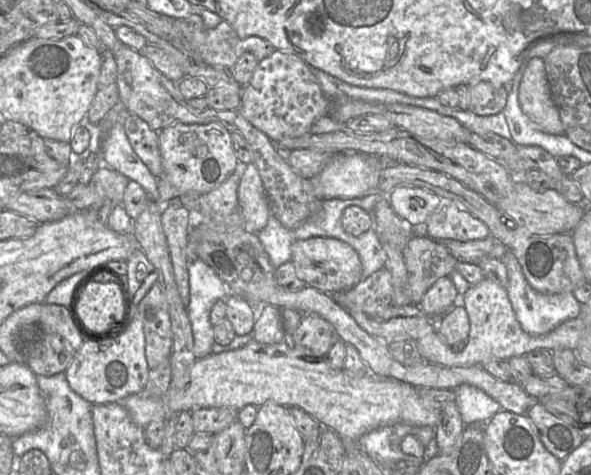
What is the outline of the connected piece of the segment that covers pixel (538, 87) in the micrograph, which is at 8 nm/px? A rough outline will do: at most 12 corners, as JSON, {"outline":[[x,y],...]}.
{"outline":[[541,40],[519,69],[518,101],[537,129],[563,135],[544,60],[555,41]]}

